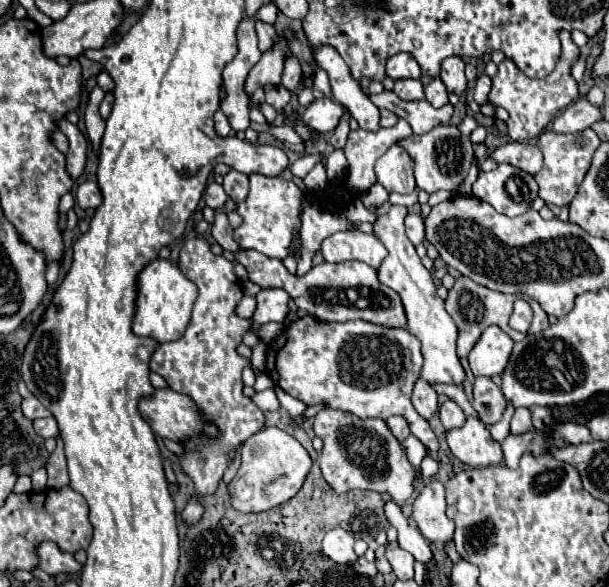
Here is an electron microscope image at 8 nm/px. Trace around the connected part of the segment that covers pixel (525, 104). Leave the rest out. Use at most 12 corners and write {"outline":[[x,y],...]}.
{"outline":[[561,31],[561,57],[545,79],[509,59],[489,103],[507,109],[513,141],[537,137],[579,97],[579,47]]}

